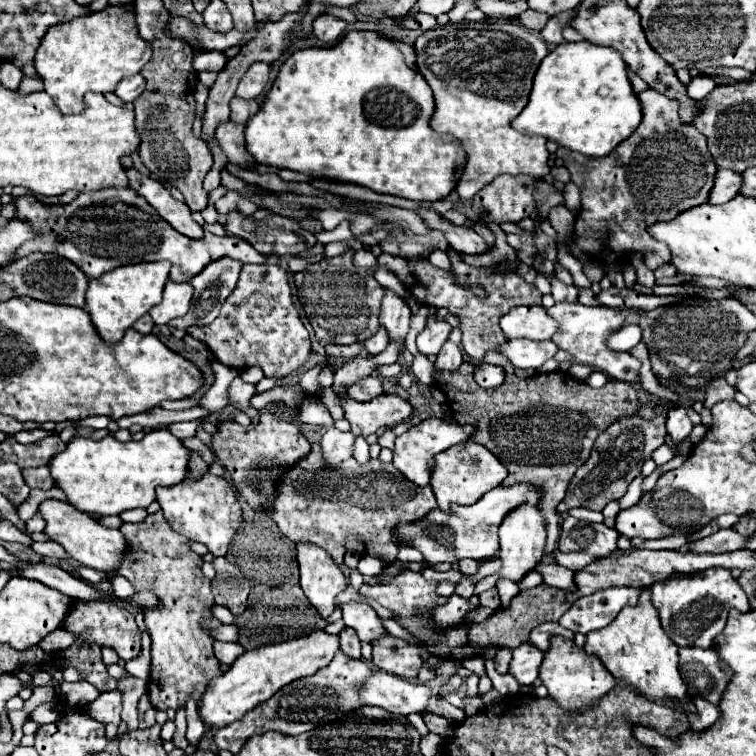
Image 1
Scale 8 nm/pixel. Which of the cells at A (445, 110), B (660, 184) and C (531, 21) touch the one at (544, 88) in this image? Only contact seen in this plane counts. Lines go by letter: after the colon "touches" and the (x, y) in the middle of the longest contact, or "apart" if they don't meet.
A: touches (527, 103)
B: touches (617, 145)
C: apart

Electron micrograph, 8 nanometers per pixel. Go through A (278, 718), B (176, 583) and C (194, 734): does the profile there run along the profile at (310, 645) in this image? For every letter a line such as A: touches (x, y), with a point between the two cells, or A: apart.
A: touches (278, 691)
B: touches (207, 687)
C: touches (199, 716)

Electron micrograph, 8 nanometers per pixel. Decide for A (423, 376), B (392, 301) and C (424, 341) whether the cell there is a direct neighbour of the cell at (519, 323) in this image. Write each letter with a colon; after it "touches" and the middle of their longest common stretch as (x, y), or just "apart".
A: apart
B: apart
C: apart

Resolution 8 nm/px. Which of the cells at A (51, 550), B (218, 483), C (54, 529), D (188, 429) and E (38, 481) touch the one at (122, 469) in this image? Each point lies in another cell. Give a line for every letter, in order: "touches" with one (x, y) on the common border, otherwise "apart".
A: apart
B: touches (167, 487)
C: touches (77, 509)
D: touches (173, 434)
E: touches (52, 476)

